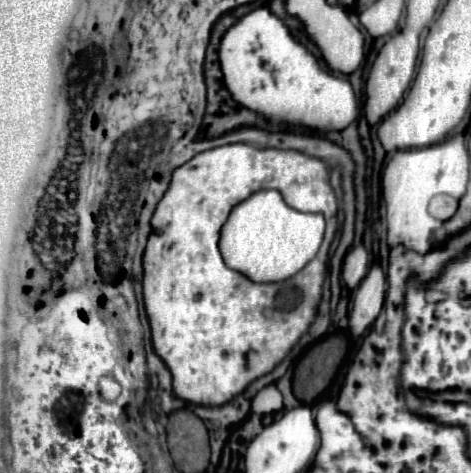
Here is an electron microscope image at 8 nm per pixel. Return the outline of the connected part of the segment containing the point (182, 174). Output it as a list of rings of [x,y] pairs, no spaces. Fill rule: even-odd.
[[[227,144],[207,152],[197,154],[187,164],[173,172],[173,180],[163,200],[157,204],[157,210],[151,218],[151,234],[143,254],[143,298],[151,324],[151,338],[155,352],[167,364],[173,376],[173,396],[201,404],[201,406],[219,406],[231,402],[241,394],[253,380],[269,374],[293,348],[293,344],[307,332],[311,326],[317,304],[321,300],[321,286],[325,280],[325,262],[331,240],[337,230],[337,200],[329,184],[329,170],[323,160],[311,158],[297,150],[277,150],[265,148],[259,150],[251,144]],[[259,190],[277,190],[281,192],[287,206],[299,212],[321,212],[327,220],[327,230],[319,254],[311,260],[299,274],[277,284],[257,284],[251,282],[237,270],[231,270],[219,252],[221,228],[227,222],[231,210],[247,200],[253,192]],[[295,288],[301,292],[301,300],[291,310],[277,310],[277,294],[281,290]]]

